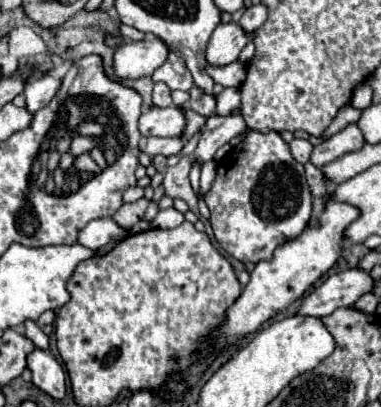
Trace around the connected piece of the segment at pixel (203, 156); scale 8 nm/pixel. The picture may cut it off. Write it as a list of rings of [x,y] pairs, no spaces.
[[[231,111],[225,117],[223,115],[209,117],[207,123],[205,123],[205,129],[201,131],[199,145],[193,151],[193,159],[197,159],[199,163],[211,161],[215,151],[221,145],[229,143],[237,135],[243,135],[245,131],[247,131],[247,125],[245,125],[245,119],[243,119],[241,111]]]

